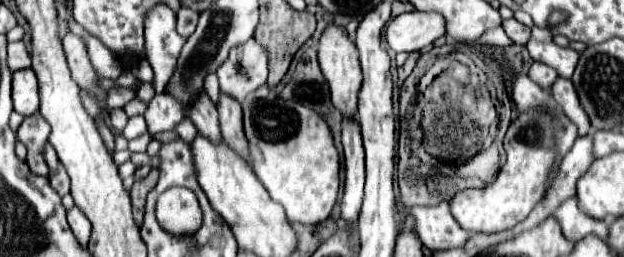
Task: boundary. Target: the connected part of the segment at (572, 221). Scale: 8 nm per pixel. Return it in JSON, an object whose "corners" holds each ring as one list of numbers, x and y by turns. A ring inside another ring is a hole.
{"corners":[[570,198,568,202,564,202,554,212,554,218,560,222,566,238,584,238,586,234,598,234,600,238,606,240,606,236,608,236,608,226,600,220,592,220,590,216,586,216,578,208,576,198]]}

